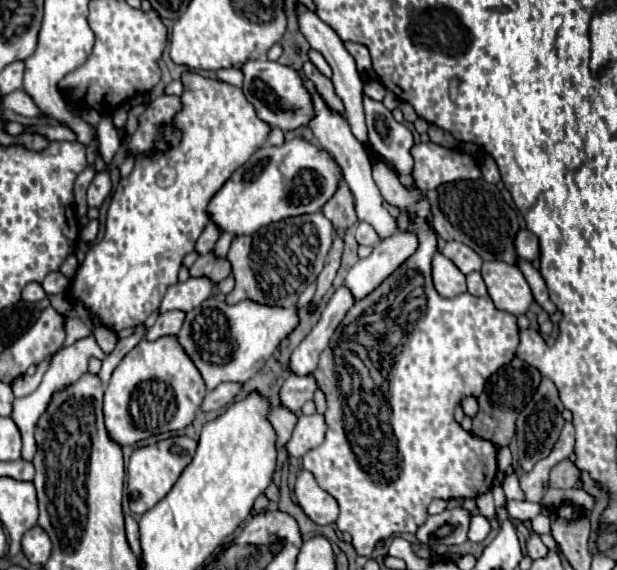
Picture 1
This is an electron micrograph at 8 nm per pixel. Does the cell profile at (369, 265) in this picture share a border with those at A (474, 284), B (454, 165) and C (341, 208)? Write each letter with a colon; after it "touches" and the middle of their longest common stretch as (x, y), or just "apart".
A: apart
B: apart
C: apart

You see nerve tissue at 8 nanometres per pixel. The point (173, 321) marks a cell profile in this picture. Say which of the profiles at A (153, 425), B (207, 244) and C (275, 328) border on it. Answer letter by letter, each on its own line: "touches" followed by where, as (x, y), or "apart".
A: touches (159, 337)
B: apart
C: touches (181, 325)

